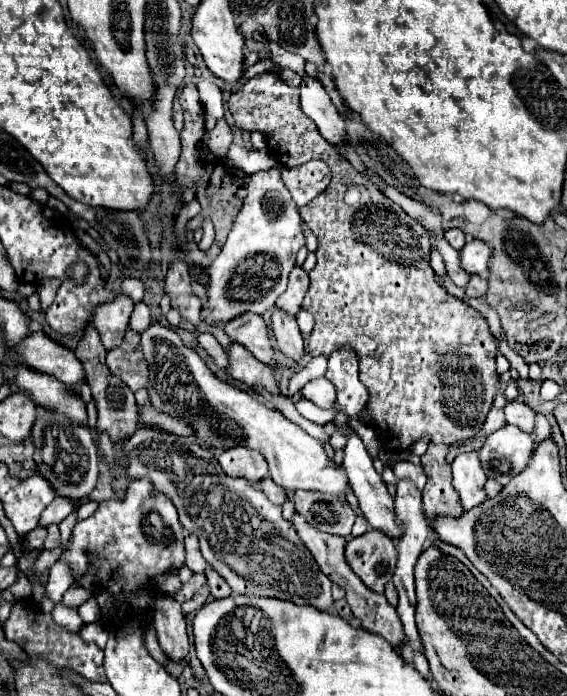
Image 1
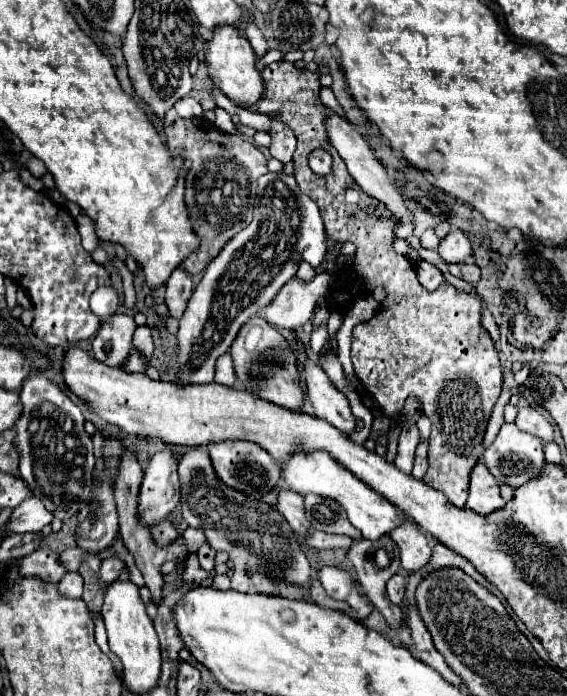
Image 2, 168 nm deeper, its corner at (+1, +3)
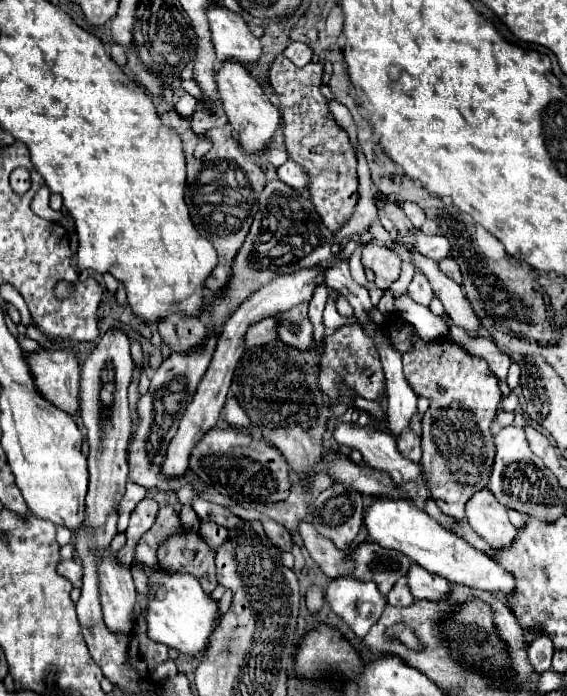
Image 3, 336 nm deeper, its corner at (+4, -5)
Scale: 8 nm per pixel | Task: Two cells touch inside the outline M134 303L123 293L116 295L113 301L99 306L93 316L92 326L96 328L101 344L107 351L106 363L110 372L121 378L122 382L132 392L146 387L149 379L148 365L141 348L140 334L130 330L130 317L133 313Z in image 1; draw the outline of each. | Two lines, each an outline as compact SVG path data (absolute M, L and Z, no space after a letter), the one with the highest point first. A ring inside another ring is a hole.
M123 293L116 295L110 303L102 304L96 309L91 324L96 328L107 353L119 348L123 343L125 333L130 329L133 309L133 301Z
M127 329L119 348L108 352L106 363L110 372L121 378L132 392L146 387L149 379L148 365L141 348L140 334Z

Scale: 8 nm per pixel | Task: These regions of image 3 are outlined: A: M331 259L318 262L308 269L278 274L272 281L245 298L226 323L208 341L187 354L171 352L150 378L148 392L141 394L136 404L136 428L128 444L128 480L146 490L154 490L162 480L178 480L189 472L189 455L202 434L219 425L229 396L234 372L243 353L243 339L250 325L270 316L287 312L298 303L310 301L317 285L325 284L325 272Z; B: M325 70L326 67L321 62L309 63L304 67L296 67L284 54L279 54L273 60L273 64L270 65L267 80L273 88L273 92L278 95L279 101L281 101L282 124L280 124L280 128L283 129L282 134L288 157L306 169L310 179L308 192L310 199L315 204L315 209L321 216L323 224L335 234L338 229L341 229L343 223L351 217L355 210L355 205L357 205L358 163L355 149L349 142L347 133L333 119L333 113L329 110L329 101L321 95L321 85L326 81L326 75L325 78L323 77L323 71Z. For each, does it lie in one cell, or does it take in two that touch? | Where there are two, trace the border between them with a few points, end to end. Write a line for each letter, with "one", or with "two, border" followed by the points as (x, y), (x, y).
A: two, border (218, 333), (208, 367), (202, 374), (178, 428), (168, 444), (160, 468), (162, 478)
B: one

